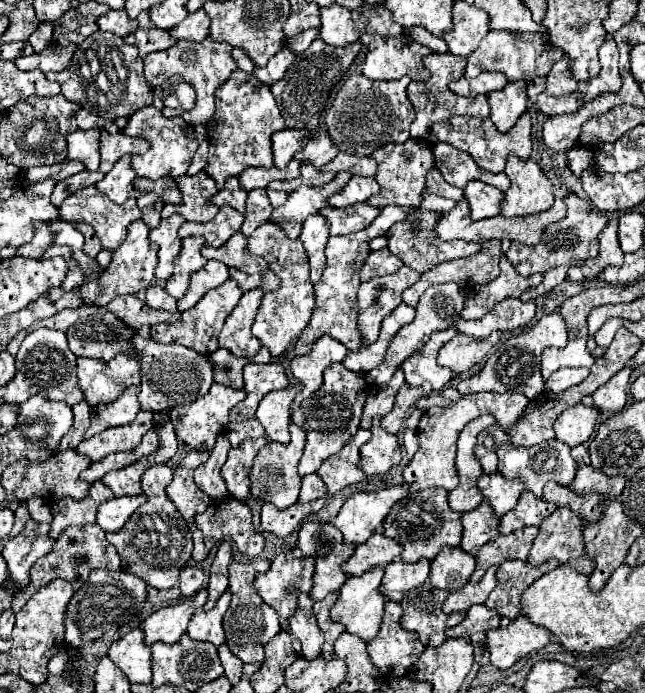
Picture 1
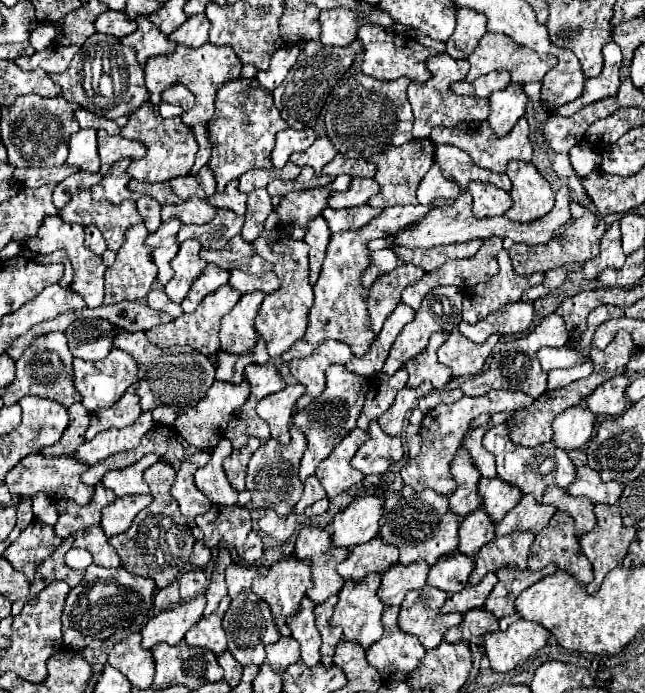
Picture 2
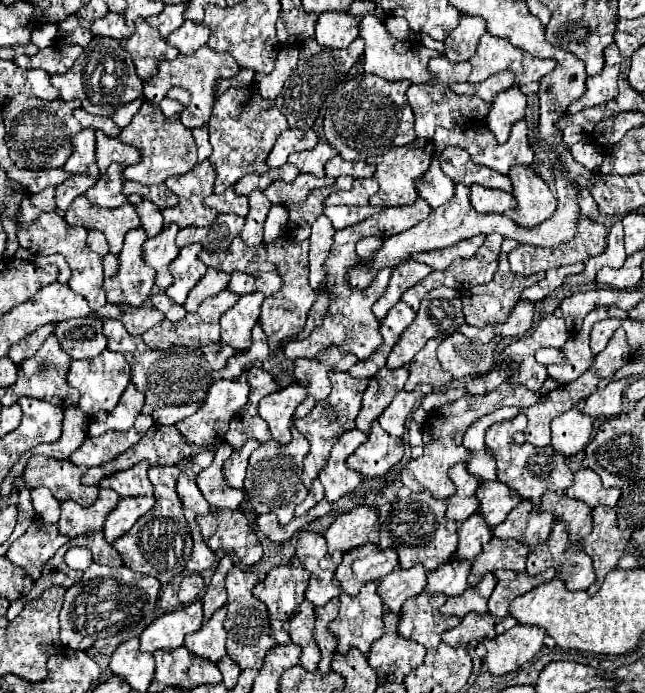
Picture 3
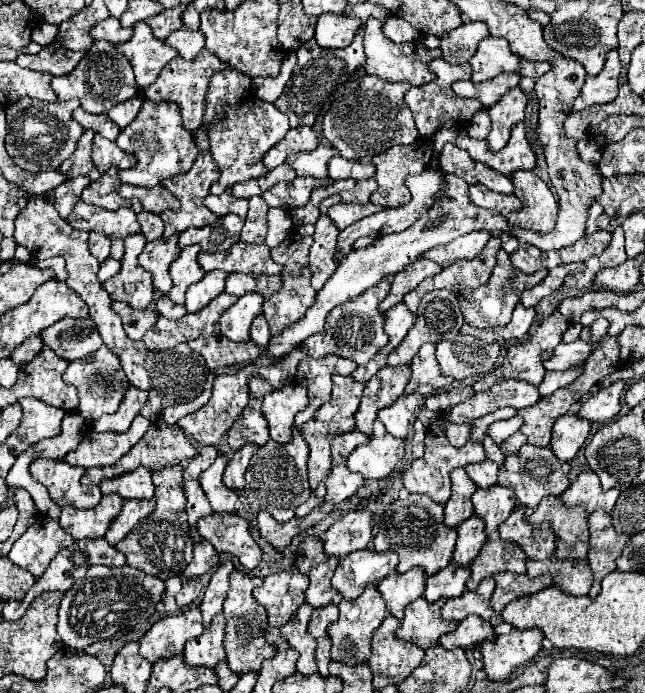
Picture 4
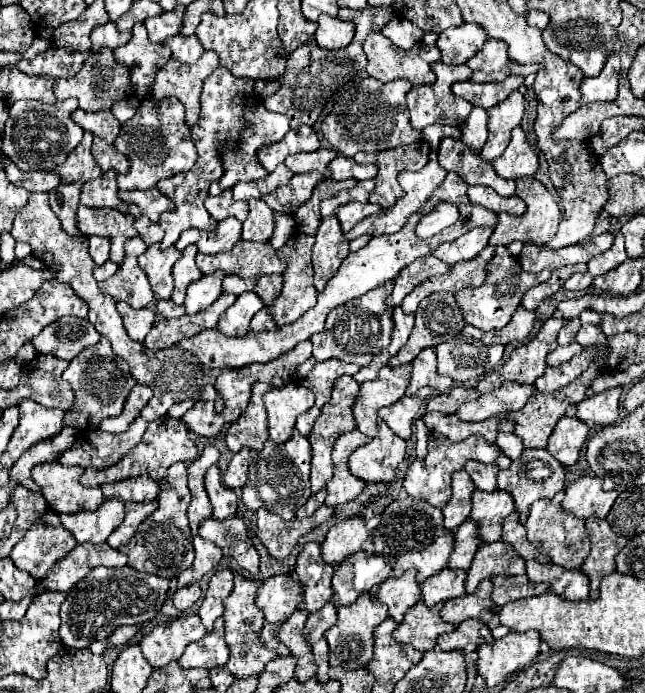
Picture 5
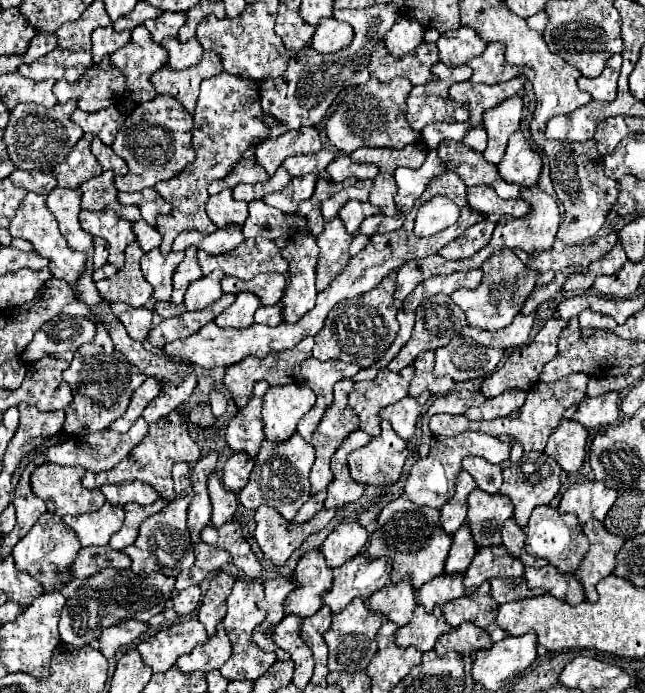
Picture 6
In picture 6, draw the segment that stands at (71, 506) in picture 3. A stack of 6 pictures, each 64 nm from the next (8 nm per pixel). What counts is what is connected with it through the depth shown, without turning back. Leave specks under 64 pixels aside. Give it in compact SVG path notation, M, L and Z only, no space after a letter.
M106 502L98 512L80 514L80 516L64 516L62 522L70 526L82 546L104 546L110 536L120 530L124 522L122 506L112 506Z

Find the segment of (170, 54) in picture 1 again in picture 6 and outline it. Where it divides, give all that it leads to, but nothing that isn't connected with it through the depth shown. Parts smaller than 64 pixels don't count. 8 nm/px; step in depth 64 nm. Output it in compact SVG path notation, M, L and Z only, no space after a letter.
M208 50L196 66L190 66L186 70L174 70L170 66L160 68L156 74L152 74L152 84L158 94L174 96L184 104L188 114L194 114L202 80L216 76L222 70L224 68L220 66L220 58L216 58L212 50Z

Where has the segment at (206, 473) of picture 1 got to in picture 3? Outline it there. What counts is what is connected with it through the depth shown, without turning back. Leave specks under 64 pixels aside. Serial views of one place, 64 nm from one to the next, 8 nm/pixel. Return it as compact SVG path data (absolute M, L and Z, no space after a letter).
M222 442L214 454L214 462L196 476L196 484L212 506L234 510L234 508L240 508L244 492L228 486L224 480L222 464L226 458L230 458L230 454L232 454L232 446L228 442Z

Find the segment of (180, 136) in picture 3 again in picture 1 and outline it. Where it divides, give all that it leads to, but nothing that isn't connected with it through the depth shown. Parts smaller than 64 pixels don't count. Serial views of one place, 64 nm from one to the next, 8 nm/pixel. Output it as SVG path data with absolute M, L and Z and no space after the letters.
M154 106L142 108L140 112L132 114L128 120L128 126L122 130L128 136L140 136L146 138L152 146L146 154L142 156L132 156L132 168L136 170L138 176L144 178L152 178L152 180L160 180L160 178L180 178L186 174L190 160L198 148L198 142L194 138L194 128L188 126L180 116L176 118L164 118L160 110L156 110Z

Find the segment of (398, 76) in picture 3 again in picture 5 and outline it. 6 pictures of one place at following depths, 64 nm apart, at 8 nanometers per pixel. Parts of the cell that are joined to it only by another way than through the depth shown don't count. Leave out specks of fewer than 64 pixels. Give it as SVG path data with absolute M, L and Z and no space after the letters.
M374 30L366 36L366 42L364 42L364 52L368 56L368 64L366 64L366 72L380 80L380 82L392 82L396 78L406 78L410 80L414 86L416 84L432 84L434 82L434 74L430 70L430 64L440 60L440 50L438 46L426 46L424 42L412 46L410 50L402 50L402 48L396 48L382 32Z

